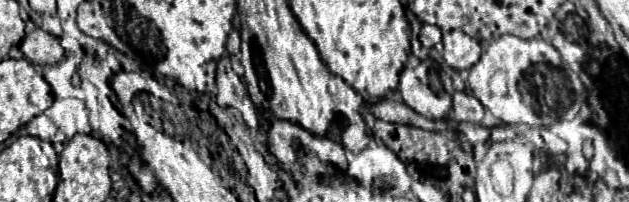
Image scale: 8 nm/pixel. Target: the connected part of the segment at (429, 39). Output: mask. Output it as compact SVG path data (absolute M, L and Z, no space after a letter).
M424 24L424 26L422 26L422 32L420 32L420 36L418 36L418 40L420 40L420 44L422 44L424 48L432 50L436 44L440 44L440 36L442 36L440 28L430 26L430 24Z

